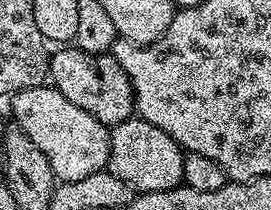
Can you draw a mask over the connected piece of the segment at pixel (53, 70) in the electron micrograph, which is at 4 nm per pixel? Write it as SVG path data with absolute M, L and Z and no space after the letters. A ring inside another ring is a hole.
M65 44L54 49L49 56L48 81L71 100L83 112L91 112L95 120L112 128L123 120L134 117L133 89L131 80L114 60L112 53L92 54L83 52L75 44Z

